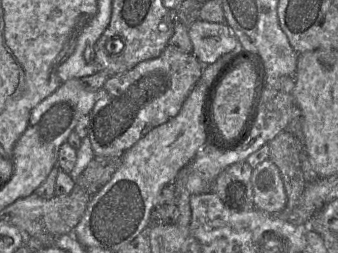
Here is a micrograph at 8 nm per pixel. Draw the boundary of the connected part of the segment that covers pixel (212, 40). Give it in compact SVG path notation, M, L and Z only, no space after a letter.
M197 20L188 27L192 54L202 65L210 65L232 52L239 41L226 23Z

